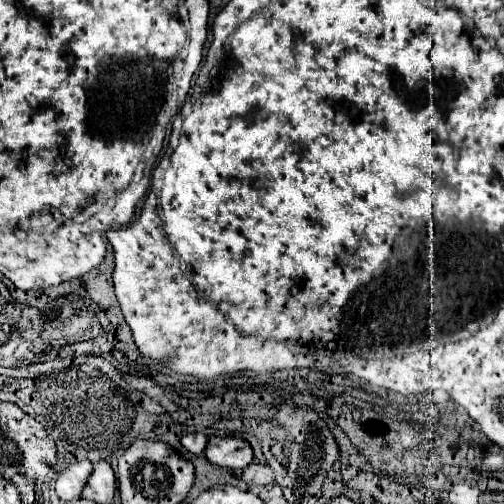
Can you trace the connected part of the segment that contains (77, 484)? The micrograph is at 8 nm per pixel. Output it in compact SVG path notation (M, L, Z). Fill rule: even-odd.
M89 459L77 461L77 463L69 465L65 471L61 471L59 479L55 481L55 491L57 491L59 499L67 501L67 499L79 497L83 491L83 483L87 483L87 477L91 471L93 471L93 465Z

